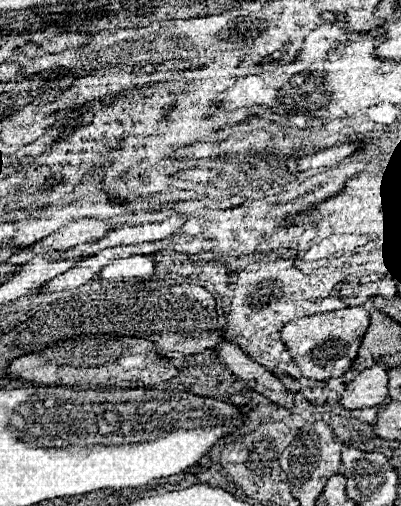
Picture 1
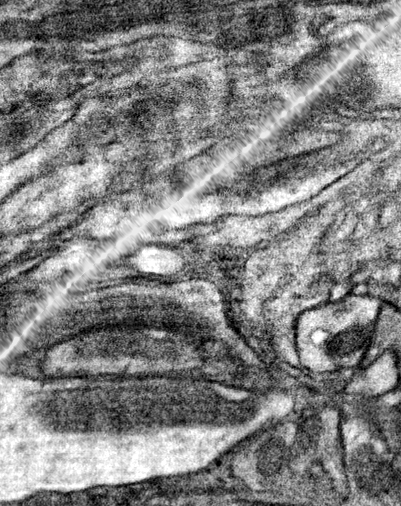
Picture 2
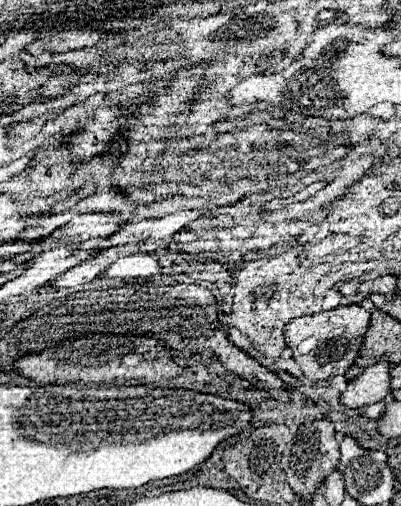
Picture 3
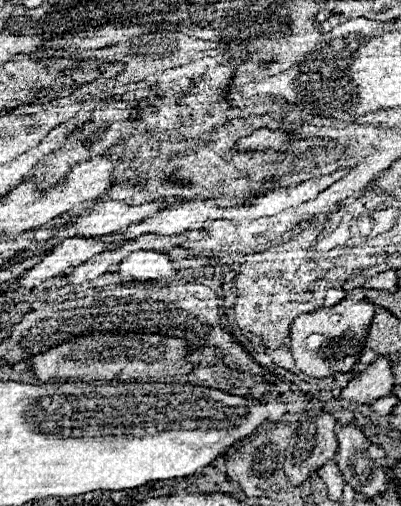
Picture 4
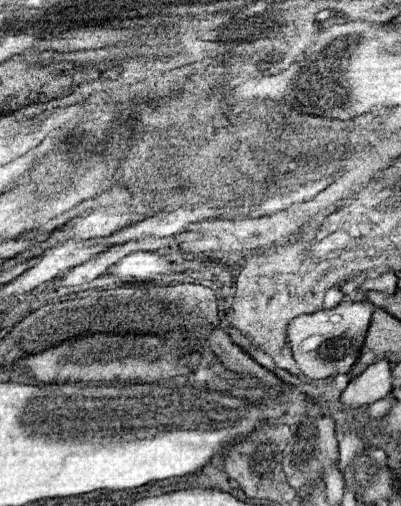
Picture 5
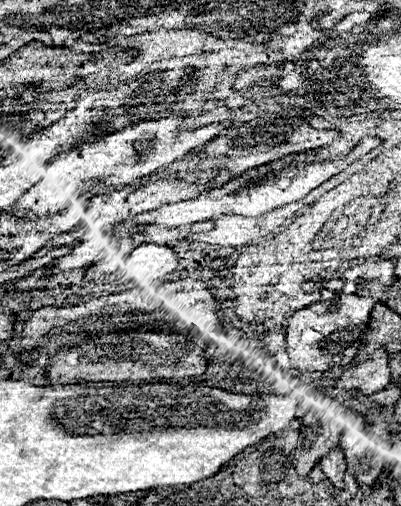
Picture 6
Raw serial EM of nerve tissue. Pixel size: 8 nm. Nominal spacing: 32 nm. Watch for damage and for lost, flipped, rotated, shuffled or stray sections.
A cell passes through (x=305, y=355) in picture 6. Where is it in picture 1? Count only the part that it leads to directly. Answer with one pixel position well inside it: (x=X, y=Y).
(x=324, y=345)

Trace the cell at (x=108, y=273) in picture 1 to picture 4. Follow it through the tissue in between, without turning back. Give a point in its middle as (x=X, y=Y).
(x=144, y=266)

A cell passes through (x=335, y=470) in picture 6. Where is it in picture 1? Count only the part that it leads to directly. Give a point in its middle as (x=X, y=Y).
(x=334, y=492)

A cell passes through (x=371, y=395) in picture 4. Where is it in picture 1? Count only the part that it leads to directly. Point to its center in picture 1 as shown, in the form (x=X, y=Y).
(x=370, y=389)

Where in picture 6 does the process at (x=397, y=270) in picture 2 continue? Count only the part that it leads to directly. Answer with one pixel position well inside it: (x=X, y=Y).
(x=373, y=268)

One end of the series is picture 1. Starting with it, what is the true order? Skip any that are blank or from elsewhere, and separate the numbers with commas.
1, 3, 5, 4, 2, 6

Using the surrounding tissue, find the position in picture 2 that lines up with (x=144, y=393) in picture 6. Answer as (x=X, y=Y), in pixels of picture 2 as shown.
(x=143, y=385)

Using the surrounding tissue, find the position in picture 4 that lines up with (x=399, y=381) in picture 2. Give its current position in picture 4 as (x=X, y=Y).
(x=395, y=385)

